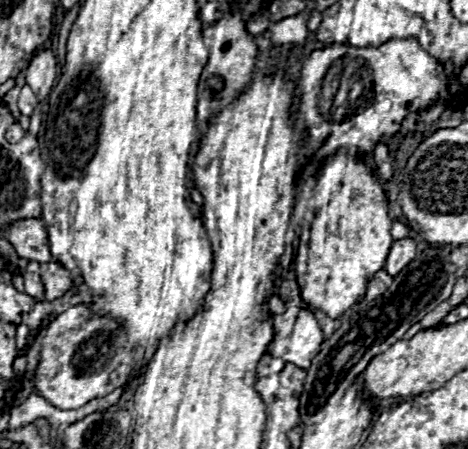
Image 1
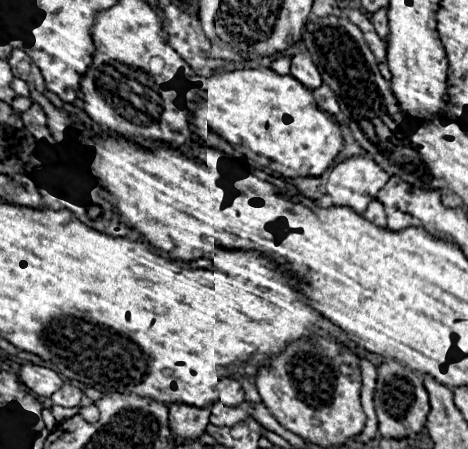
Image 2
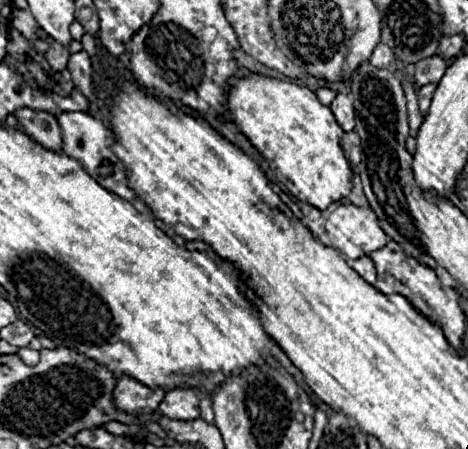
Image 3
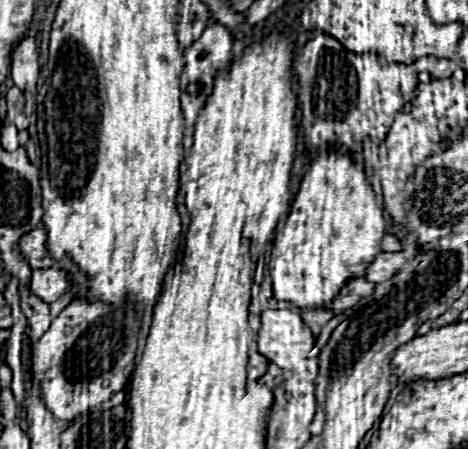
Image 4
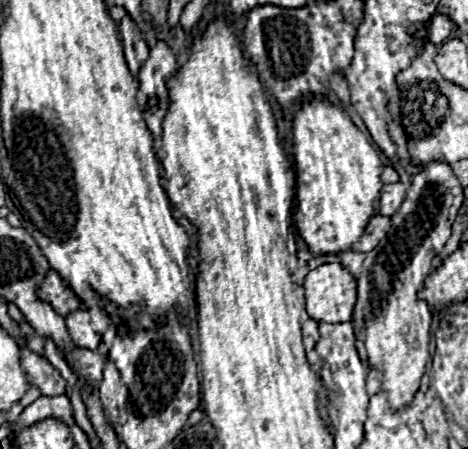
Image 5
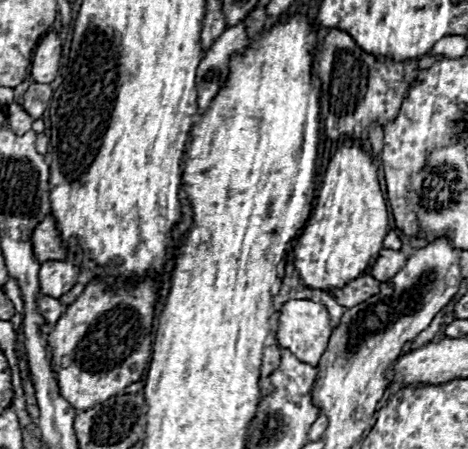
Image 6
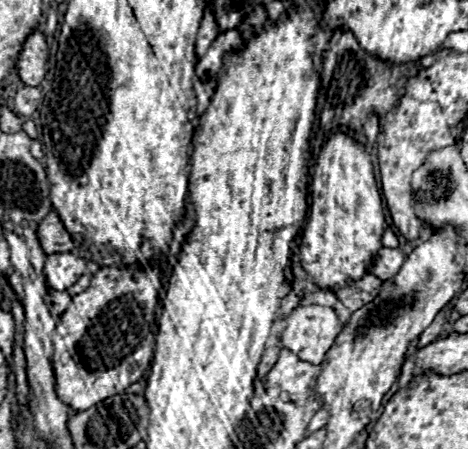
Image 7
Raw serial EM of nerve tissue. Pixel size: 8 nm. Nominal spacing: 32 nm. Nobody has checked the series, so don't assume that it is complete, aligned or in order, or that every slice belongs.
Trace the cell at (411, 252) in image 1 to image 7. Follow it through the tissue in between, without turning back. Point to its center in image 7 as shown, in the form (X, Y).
(389, 260)

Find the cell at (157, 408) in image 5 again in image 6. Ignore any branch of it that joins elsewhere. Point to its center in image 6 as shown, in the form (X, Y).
(101, 348)

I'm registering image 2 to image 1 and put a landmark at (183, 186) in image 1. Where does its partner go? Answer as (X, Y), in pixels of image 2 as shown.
(188, 269)

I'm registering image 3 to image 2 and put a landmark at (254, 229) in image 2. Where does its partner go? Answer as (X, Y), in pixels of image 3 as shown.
(247, 240)

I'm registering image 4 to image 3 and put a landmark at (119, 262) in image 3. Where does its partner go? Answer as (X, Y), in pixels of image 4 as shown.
(131, 157)

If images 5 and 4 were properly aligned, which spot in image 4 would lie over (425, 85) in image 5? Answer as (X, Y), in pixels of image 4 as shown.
(454, 177)

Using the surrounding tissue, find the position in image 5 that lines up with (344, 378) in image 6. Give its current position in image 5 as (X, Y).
(385, 319)

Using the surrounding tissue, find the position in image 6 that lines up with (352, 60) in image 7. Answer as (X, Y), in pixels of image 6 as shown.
(349, 60)

